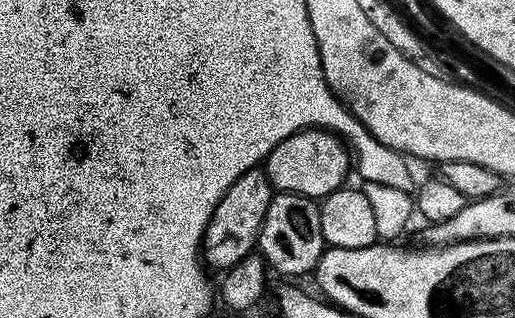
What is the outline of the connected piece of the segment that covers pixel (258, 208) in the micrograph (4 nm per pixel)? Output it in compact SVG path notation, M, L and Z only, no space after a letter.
M263 166L252 167L250 170L244 171L238 177L238 181L234 181L234 185L230 185L230 189L226 189L222 201L218 201L218 205L210 217L208 228L204 230L202 259L209 268L229 269L254 251L260 238L266 209L270 209L273 194L274 188L268 180L268 172Z

